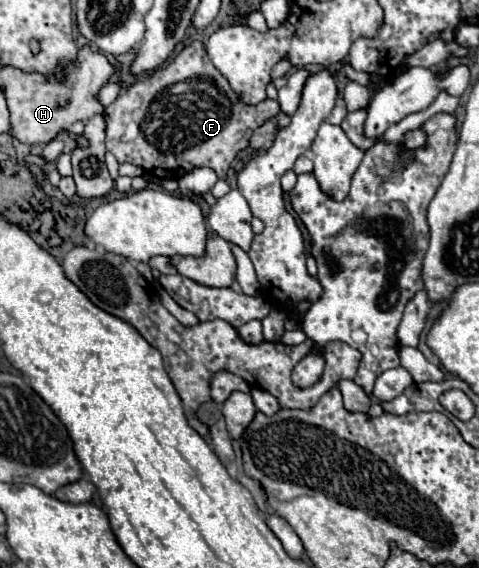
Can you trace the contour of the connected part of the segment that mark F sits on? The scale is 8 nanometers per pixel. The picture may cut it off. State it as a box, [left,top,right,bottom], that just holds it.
[104,40,280,180]

